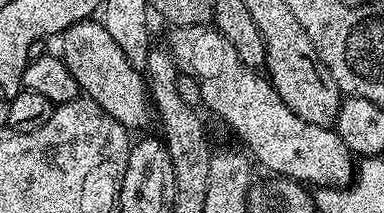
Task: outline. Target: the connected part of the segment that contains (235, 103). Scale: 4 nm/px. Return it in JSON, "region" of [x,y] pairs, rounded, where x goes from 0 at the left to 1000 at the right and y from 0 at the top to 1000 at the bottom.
{"region":[[[552,113],[474,117],[448,150],[435,211],[453,286],[484,347],[521,385],[529,493],[576,545],[638,657],[635,695],[672,779],[680,770],[703,793],[703,817],[815,878],[898,878],[922,845],[922,723],[911,718],[893,653],[883,653],[875,601],[813,587],[779,559],[768,521],[742,498],[688,357],[630,296],[622,258],[612,258],[612,221],[602,221],[563,127]]]}

